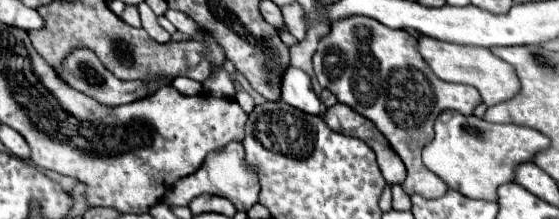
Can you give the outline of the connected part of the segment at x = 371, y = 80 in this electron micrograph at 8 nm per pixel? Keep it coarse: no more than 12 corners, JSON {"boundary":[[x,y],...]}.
{"boundary":[[361,16],[331,24],[315,76],[369,118],[407,168],[409,196],[441,198],[423,166],[443,110],[477,88],[439,80],[417,40]]}

